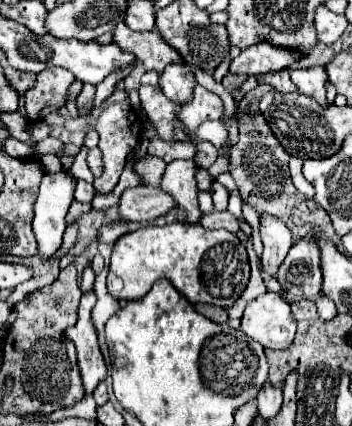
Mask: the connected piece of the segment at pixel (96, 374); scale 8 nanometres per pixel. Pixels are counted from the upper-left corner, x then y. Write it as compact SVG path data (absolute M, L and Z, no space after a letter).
M88 292L80 300L80 310L78 310L78 322L68 330L68 338L74 342L76 352L78 352L78 366L84 382L86 394L92 394L96 386L106 378L106 364L98 348L96 340L96 330L90 318L92 306L96 304L94 292Z

